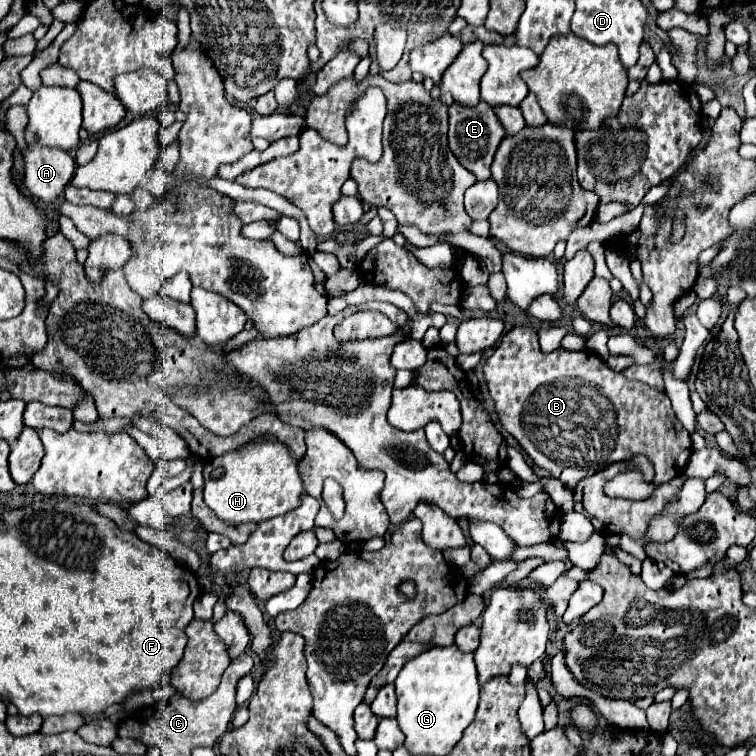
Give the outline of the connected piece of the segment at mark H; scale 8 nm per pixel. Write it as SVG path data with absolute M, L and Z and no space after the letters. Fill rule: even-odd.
M263 441L255 443L253 447L237 449L225 453L217 459L211 459L203 469L205 485L203 485L203 499L215 515L231 525L241 523L261 523L271 517L283 515L299 505L299 495L305 491L297 461L291 457L287 447L279 441Z

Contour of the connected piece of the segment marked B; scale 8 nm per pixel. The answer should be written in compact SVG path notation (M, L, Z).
M515 327L503 335L499 347L485 363L485 381L503 427L521 443L539 467L561 479L569 491L573 491L583 477L593 475L615 461L629 461L635 455L651 459L655 467L651 487L655 489L657 485L681 475L687 467L687 459L691 457L691 437L675 417L665 391L653 389L641 381L625 379L621 373L609 369L593 351L557 349L553 353L543 353L533 327Z

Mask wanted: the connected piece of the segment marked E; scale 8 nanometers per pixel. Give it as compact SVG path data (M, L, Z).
M481 101L477 107L453 103L449 107L449 133L447 133L447 137L449 137L449 149L453 151L453 155L459 159L459 163L465 169L469 169L479 181L491 177L489 167L491 167L493 155L495 155L501 139L505 137L505 129L501 127L501 123L489 103Z

